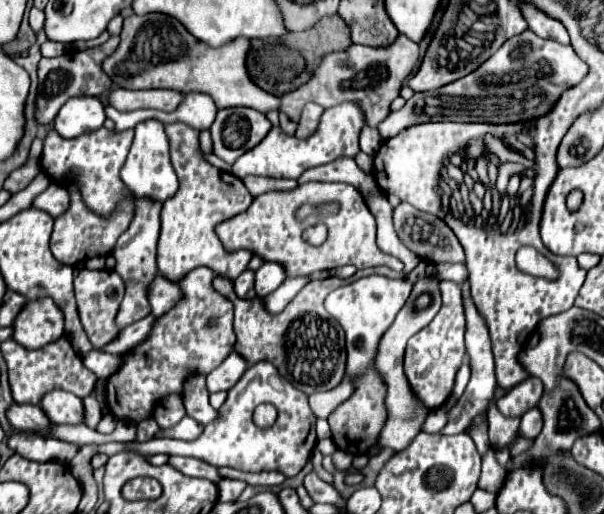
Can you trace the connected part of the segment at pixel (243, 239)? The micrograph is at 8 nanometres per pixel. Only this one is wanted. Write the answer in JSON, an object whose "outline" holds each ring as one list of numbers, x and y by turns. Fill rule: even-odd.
{"outline":[[305,183,295,187,293,191,271,191,253,199,253,203,239,215,223,221,215,227,219,241,223,243,225,251,235,253,239,249,247,249,253,255,259,255,265,263,275,261,283,265,287,277,309,275,313,271,335,269,345,265,354,265,357,269,387,265,391,269,403,269,403,263,397,257,389,257,383,253,375,243,375,219,369,213,361,193,349,183,319,183,319,197,317,197,317,183],[303,203,311,203,319,207,323,203,337,203,339,211,331,217,305,217,297,219,297,209],[315,223,325,223,329,227,329,237,323,245,313,247,303,241,301,233,305,227]]}

